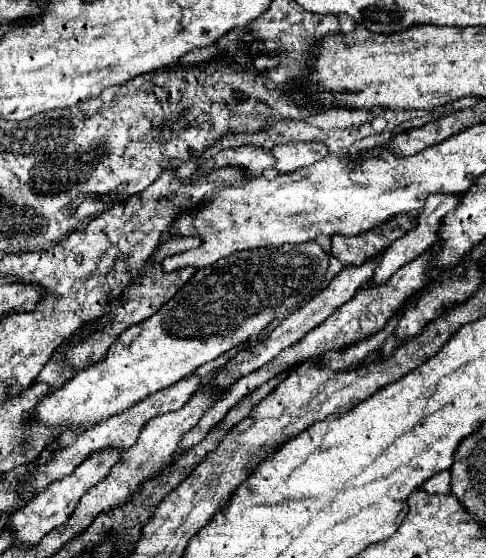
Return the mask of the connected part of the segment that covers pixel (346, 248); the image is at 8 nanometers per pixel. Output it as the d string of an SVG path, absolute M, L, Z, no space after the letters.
M400 214L392 222L368 230L368 234L356 234L352 238L332 236L332 256L344 266L362 266L366 260L382 254L394 240L402 238L416 226L414 214Z

